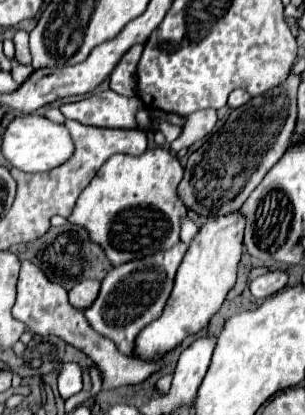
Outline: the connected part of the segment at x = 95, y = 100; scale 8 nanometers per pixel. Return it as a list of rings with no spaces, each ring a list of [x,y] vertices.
[[[109,89],[109,91],[95,93],[83,101],[65,103],[61,105],[61,113],[67,119],[81,121],[83,125],[125,129],[125,127],[139,127],[135,115],[143,107],[145,103],[139,99],[139,95],[123,97]]]

